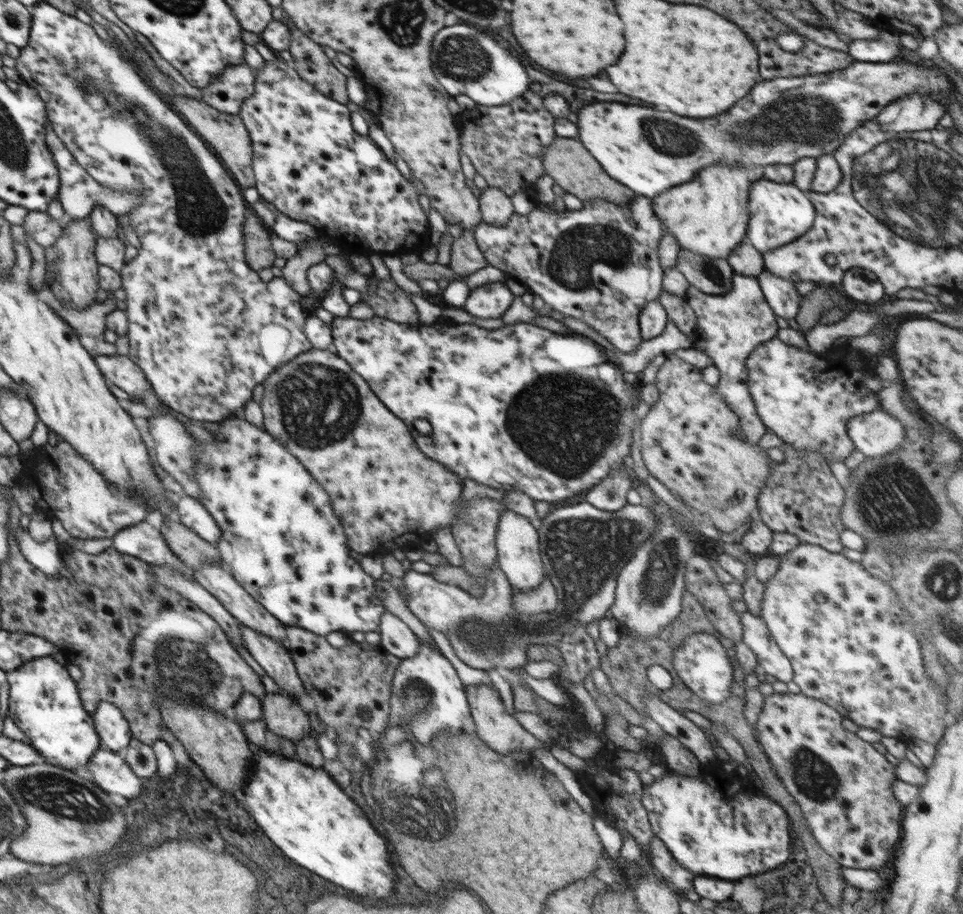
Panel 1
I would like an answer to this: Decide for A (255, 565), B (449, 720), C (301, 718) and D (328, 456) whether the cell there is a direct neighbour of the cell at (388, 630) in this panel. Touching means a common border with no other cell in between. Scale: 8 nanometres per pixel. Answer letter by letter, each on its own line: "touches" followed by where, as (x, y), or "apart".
A: touches (380, 621)
B: touches (414, 654)
C: apart
D: apart

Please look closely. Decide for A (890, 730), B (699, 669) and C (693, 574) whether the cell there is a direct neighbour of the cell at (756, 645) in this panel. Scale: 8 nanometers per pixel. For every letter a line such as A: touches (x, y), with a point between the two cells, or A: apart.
A: touches (779, 647)
B: apart
C: touches (742, 626)

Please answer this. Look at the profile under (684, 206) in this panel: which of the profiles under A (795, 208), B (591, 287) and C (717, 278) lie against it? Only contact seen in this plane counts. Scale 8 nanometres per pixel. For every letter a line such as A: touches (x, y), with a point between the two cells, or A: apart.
A: touches (748, 206)
B: touches (656, 215)
C: touches (701, 254)

